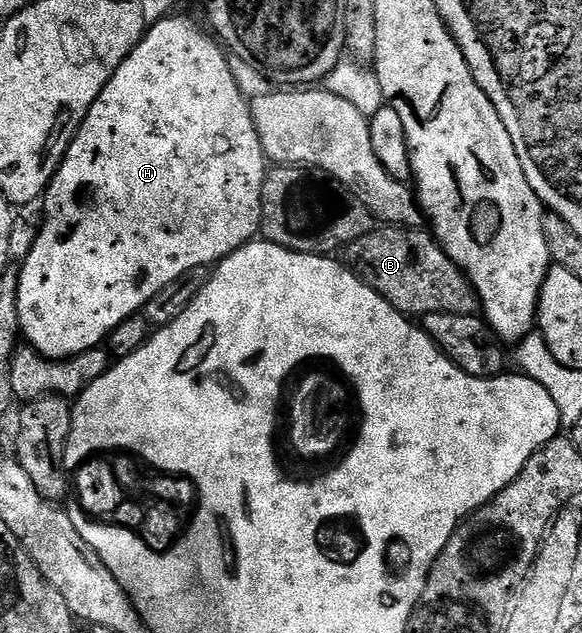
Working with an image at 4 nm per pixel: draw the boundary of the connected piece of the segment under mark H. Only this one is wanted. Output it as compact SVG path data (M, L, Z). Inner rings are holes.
M167 16L150 26L135 50L124 59L121 67L117 67L113 79L109 79L101 95L97 95L89 115L84 119L79 133L67 149L63 162L59 164L58 171L47 184L47 191L41 198L43 226L39 229L39 238L32 243L23 261L23 270L19 273L17 283L16 307L19 312L19 328L25 341L27 337L26 344L37 350L42 357L63 361L67 357L76 357L90 349L100 348L111 333L121 327L121 323L125 323L125 319L146 310L149 299L153 299L157 291L165 291L173 279L181 279L181 275L189 271L224 261L233 251L256 240L260 232L263 224L261 195L263 180L269 172L269 162L263 156L261 139L253 123L248 98L243 98L239 90L239 81L227 62L228 54L224 46L206 28L199 29L197 22L177 16Z

